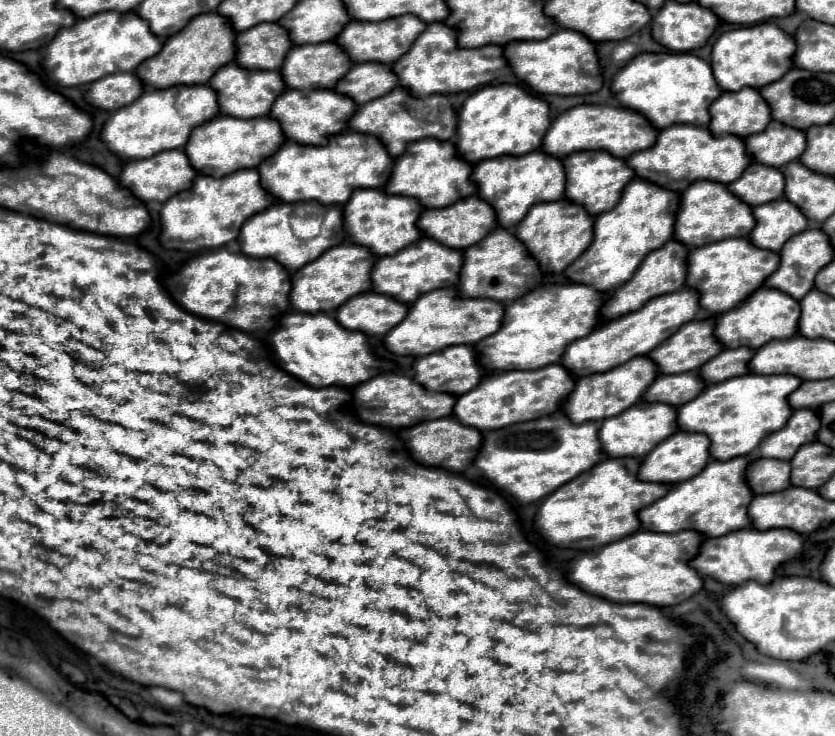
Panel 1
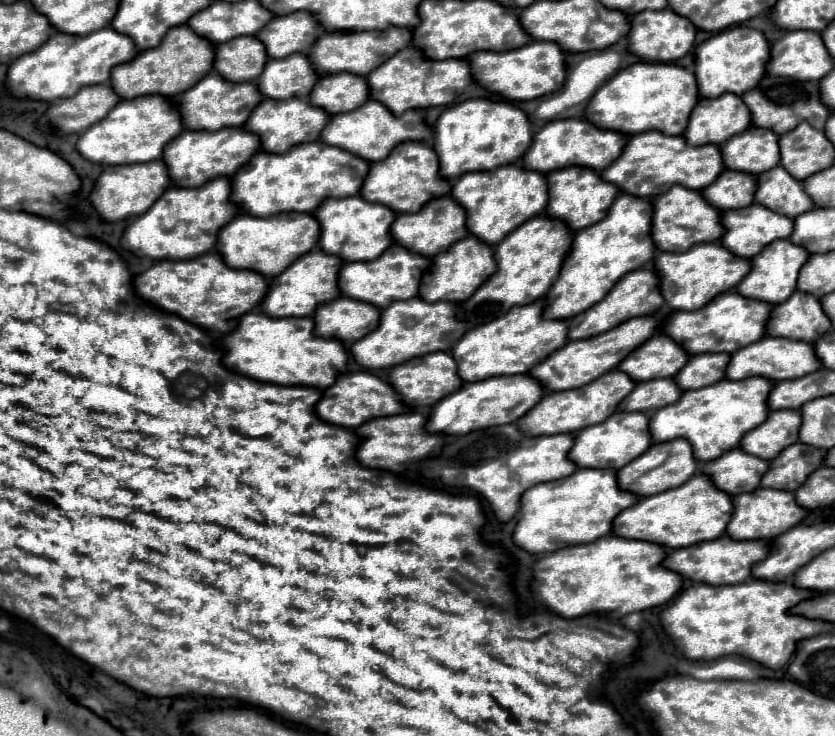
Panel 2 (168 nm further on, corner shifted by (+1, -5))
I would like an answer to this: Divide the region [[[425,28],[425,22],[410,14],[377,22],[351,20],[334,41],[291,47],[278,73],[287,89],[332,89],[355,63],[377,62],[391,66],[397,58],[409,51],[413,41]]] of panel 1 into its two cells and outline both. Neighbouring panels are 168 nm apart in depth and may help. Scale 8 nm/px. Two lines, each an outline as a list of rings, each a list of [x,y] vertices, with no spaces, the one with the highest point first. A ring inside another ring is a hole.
[[[410,14],[377,22],[351,20],[334,40],[354,64],[377,62],[391,66],[397,58],[409,51],[413,41],[425,28],[425,22]]]
[[[334,41],[324,43],[296,45],[289,49],[283,64],[278,69],[287,89],[312,91],[315,89],[332,89],[337,81],[345,77],[354,63],[345,55]]]

